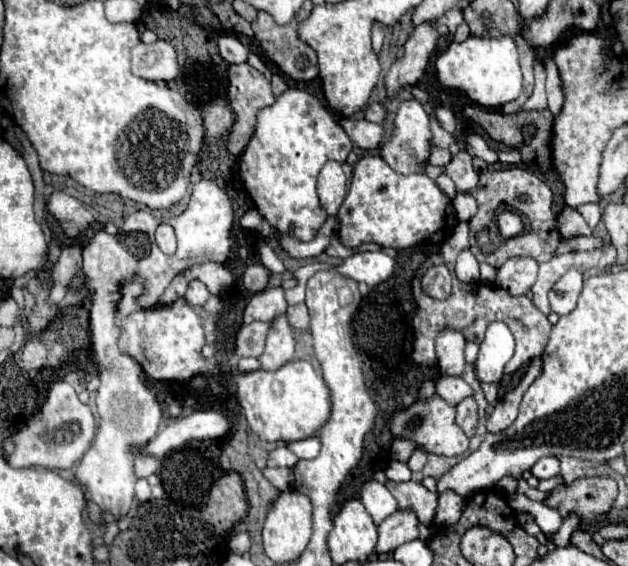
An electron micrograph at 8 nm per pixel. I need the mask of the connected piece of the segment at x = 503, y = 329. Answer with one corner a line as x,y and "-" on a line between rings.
500,321
490,323
486,329
486,337
480,343
480,353
476,359
478,379
498,383
512,355
514,355
514,337
508,325

